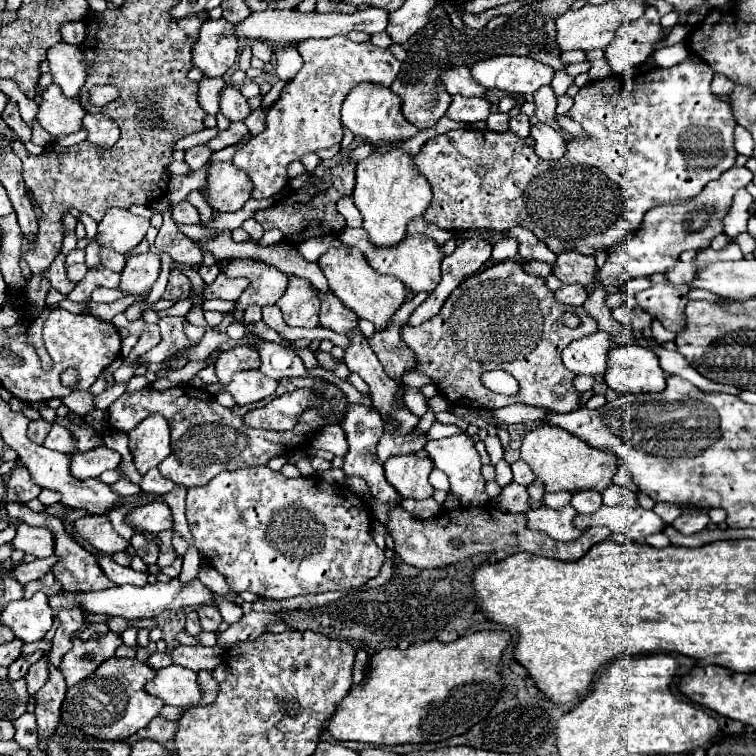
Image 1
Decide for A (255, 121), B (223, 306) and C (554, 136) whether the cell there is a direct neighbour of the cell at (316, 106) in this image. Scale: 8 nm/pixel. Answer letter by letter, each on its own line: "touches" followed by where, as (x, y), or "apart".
A: touches (264, 124)
B: apart
C: apart

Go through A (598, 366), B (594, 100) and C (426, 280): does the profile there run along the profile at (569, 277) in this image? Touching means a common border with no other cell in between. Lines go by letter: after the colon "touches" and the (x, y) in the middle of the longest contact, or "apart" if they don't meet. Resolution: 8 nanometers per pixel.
A: apart
B: touches (577, 251)
C: apart

